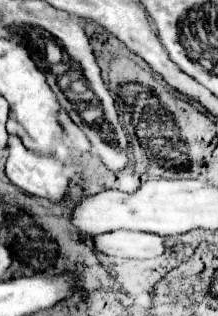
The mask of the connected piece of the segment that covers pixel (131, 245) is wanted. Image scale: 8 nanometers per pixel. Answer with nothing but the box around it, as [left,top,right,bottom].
[93,230,163,258]

